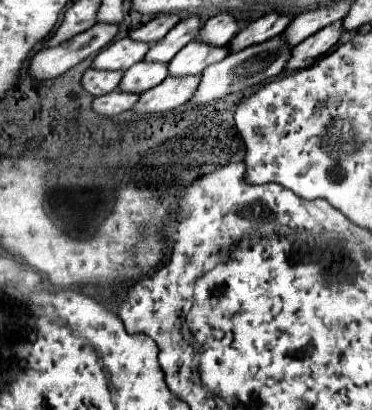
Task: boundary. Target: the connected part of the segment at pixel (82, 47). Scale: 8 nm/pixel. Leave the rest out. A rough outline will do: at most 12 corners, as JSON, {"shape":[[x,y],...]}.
{"shape":[[94,24],[64,44],[36,52],[28,74],[58,78],[100,52],[116,24]]}

